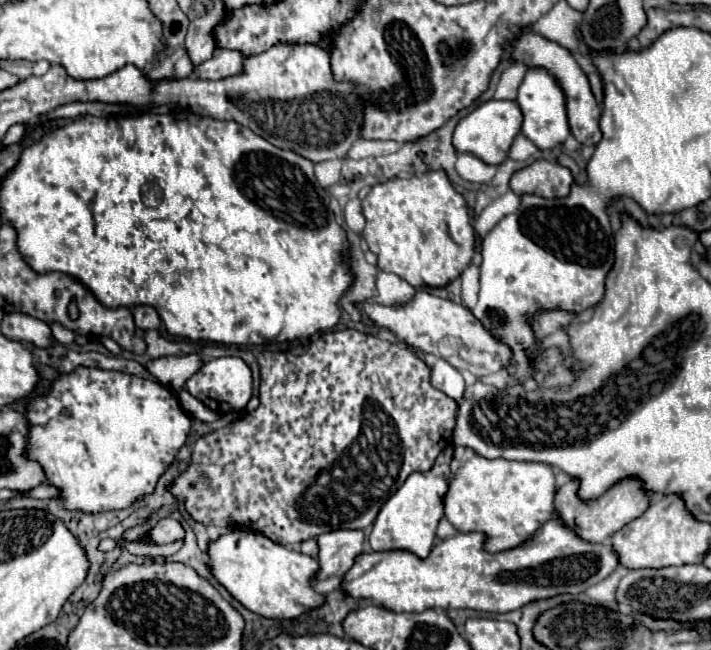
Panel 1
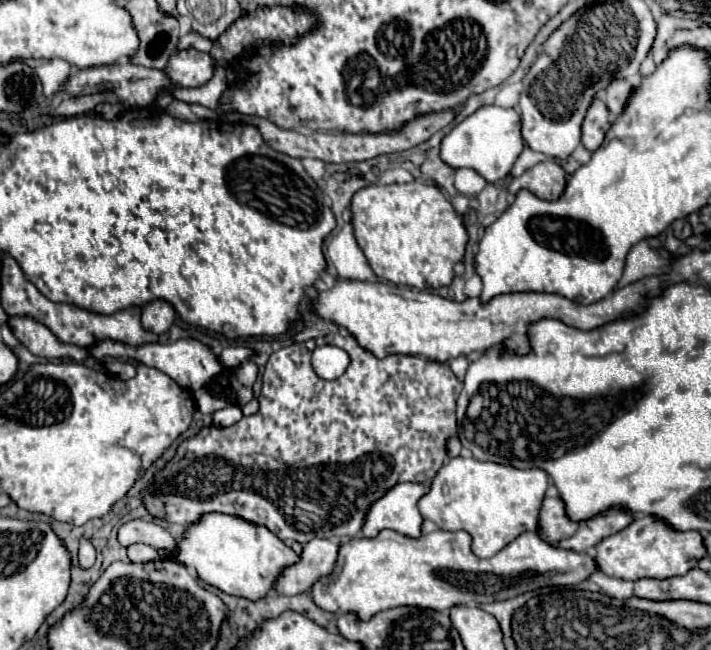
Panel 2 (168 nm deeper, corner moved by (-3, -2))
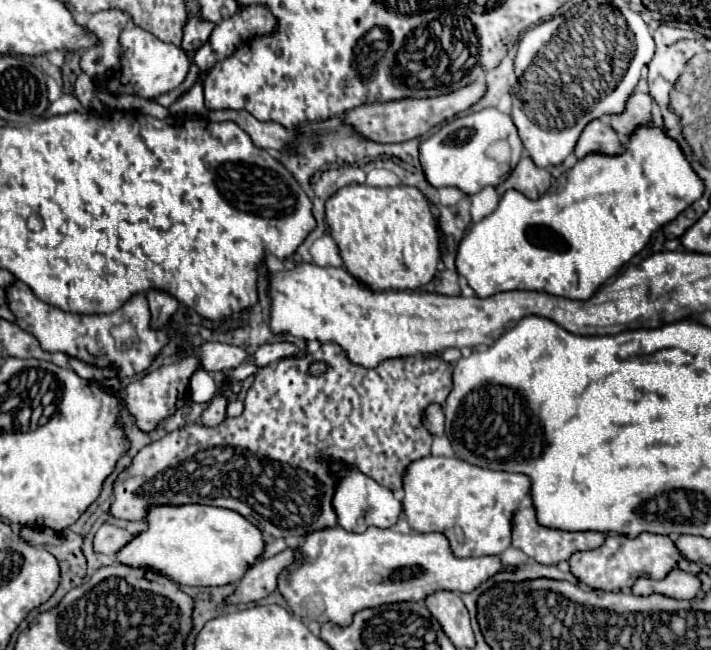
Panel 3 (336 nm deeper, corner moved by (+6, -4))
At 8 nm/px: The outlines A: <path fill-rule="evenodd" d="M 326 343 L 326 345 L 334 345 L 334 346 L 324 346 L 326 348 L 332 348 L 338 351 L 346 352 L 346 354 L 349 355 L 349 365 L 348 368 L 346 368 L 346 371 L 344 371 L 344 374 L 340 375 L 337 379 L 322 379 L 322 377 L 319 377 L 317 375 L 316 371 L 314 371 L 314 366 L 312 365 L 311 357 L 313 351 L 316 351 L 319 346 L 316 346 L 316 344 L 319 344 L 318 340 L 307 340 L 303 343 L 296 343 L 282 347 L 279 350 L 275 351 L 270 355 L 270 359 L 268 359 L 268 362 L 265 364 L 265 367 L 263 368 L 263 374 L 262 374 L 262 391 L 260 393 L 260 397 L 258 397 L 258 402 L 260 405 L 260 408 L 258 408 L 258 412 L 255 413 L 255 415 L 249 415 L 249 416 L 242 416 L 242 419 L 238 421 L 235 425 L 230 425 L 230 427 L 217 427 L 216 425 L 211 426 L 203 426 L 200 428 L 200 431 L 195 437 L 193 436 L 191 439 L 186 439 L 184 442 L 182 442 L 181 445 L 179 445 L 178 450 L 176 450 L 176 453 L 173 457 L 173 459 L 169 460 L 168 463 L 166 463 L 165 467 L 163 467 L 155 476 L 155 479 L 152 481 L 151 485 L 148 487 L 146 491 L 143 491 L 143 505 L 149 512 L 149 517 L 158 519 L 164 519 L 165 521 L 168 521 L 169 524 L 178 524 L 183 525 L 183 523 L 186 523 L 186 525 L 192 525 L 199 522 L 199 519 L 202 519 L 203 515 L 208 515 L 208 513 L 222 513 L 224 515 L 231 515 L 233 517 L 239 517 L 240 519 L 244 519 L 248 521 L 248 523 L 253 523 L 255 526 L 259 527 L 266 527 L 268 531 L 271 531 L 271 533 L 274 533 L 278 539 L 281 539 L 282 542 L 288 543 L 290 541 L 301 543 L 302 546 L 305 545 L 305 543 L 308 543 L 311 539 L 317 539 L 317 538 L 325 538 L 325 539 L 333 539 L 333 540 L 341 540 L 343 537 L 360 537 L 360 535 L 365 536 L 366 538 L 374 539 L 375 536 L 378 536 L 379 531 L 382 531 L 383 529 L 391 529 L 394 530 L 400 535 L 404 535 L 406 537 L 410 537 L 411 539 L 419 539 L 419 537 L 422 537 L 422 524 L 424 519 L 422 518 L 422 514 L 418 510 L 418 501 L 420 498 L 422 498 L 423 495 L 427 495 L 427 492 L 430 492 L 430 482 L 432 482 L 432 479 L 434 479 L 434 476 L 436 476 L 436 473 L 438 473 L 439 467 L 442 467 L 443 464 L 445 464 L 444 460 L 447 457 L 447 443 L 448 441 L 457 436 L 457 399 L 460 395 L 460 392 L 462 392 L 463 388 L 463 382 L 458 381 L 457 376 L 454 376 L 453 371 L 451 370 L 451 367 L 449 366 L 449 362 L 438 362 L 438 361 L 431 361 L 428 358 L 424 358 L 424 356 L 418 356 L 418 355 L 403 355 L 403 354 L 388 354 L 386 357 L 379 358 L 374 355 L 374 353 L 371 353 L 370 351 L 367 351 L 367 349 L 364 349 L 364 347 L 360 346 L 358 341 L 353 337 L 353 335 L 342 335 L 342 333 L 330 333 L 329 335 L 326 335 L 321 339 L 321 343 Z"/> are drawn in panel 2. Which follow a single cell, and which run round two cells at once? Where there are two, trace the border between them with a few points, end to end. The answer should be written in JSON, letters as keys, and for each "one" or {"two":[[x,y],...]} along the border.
{"A":{"two":[[429,483],[404,481],[392,486],[367,509],[361,526],[361,534]]}}

